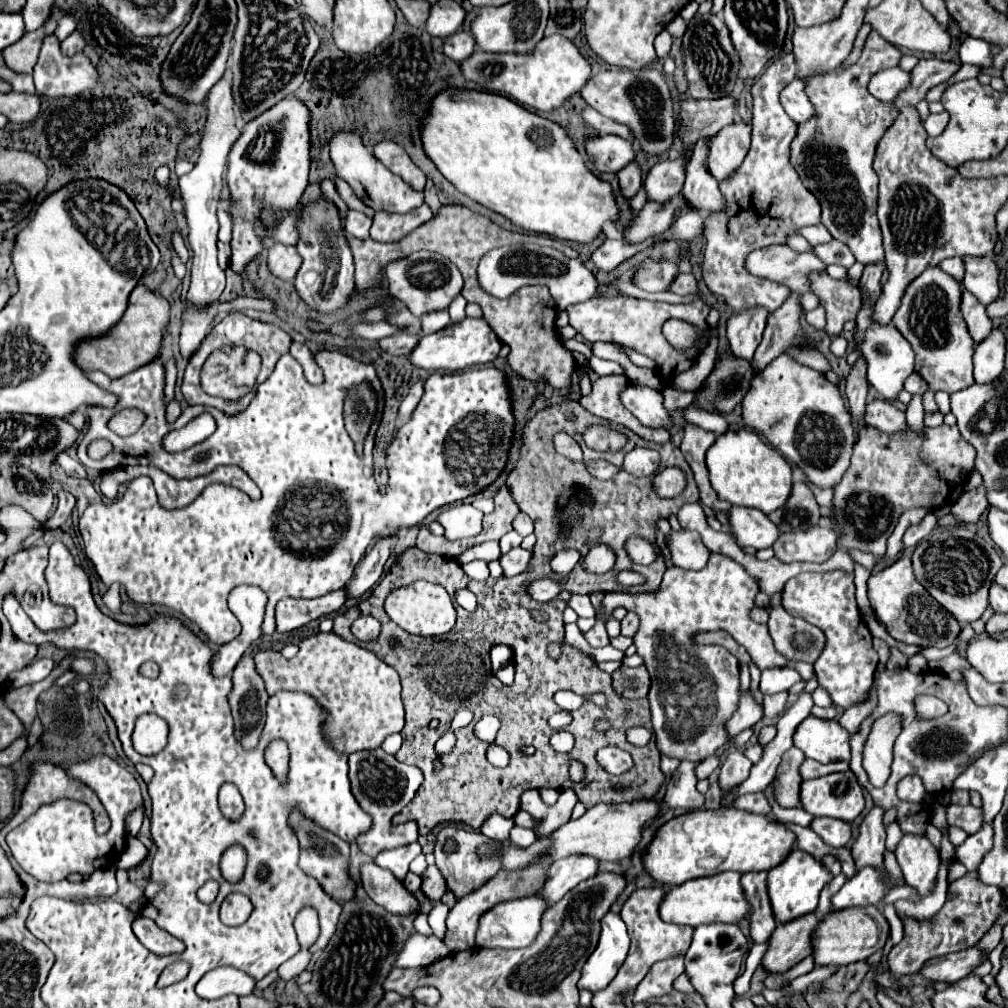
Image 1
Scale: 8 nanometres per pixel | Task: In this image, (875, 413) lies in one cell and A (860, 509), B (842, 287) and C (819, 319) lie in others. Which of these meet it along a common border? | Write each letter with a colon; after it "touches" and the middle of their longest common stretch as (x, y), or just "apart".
A: touches (884, 431)
B: apart
C: apart

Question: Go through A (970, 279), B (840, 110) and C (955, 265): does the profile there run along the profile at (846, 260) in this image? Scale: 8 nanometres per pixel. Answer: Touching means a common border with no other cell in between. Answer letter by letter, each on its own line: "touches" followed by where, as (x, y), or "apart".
A: apart
B: touches (847, 247)
C: apart

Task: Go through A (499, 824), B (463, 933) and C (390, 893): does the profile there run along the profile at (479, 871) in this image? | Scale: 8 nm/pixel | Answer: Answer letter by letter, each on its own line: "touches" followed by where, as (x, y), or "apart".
A: touches (486, 835)
B: touches (479, 886)
C: apart

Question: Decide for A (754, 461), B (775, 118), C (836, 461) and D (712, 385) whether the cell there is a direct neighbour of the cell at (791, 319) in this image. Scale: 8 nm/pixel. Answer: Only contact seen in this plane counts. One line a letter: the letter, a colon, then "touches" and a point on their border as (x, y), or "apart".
A: apart
B: touches (781, 304)
C: touches (769, 362)
D: touches (752, 367)

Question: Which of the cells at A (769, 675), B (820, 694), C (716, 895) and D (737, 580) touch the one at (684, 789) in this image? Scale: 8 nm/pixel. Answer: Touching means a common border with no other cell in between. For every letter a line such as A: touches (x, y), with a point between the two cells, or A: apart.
A: apart
B: apart
C: apart
D: touches (689, 760)

